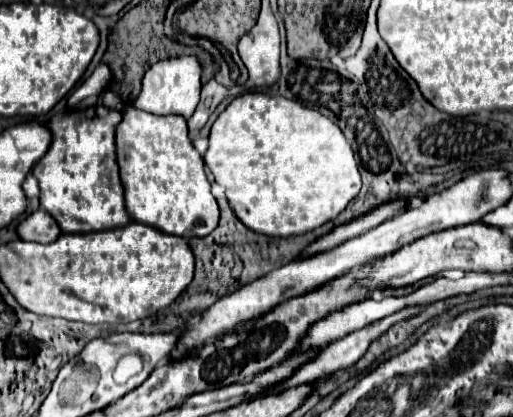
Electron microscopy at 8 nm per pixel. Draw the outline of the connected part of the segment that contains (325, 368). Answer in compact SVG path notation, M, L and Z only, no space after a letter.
M415 306L415 308L405 308L405 310L401 310L401 312L393 314L393 316L381 318L381 320L377 320L377 322L373 322L373 324L369 324L369 326L365 326L365 328L361 328L361 330L357 330L357 332L353 332L353 334L349 334L349 336L345 336L345 338L341 338L341 340L337 340L337 342L333 342L333 344L329 344L329 346L325 346L323 350L317 352L317 356L315 356L313 360L301 364L301 366L293 372L293 376L289 376L289 378L277 382L275 386L269 386L267 390L263 390L263 392L251 396L251 400L255 400L255 398L265 398L265 396L271 396L271 394L281 394L281 392L285 392L285 390L289 390L289 388L293 388L293 386L311 384L311 382L315 382L315 380L319 380L319 378L323 378L323 376L329 376L329 374L333 374L333 372L337 372L337 370L343 370L343 368L353 366L353 364L365 354L365 350L369 348L371 340L379 338L379 336L381 336L383 332L387 332L387 328L393 326L395 322L405 320L405 318L411 318L411 316L415 316L417 312L419 312L417 306Z

